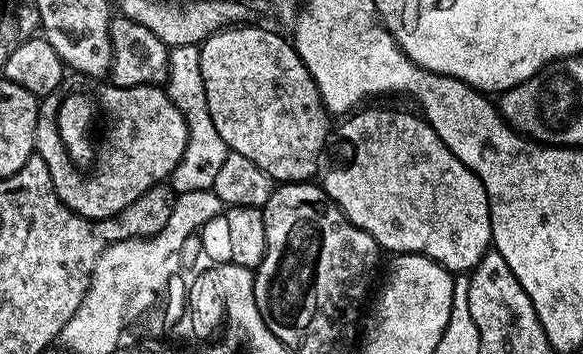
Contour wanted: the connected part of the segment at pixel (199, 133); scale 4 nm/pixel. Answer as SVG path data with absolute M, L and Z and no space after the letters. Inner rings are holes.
M185 45L170 49L169 75L164 88L176 104L177 109L184 115L188 127L188 143L180 163L173 169L168 178L171 190L175 194L188 191L211 189L214 186L216 174L221 164L227 158L229 149L216 131L211 116L208 115L207 95L204 92L203 75L200 73L199 48L195 45Z

